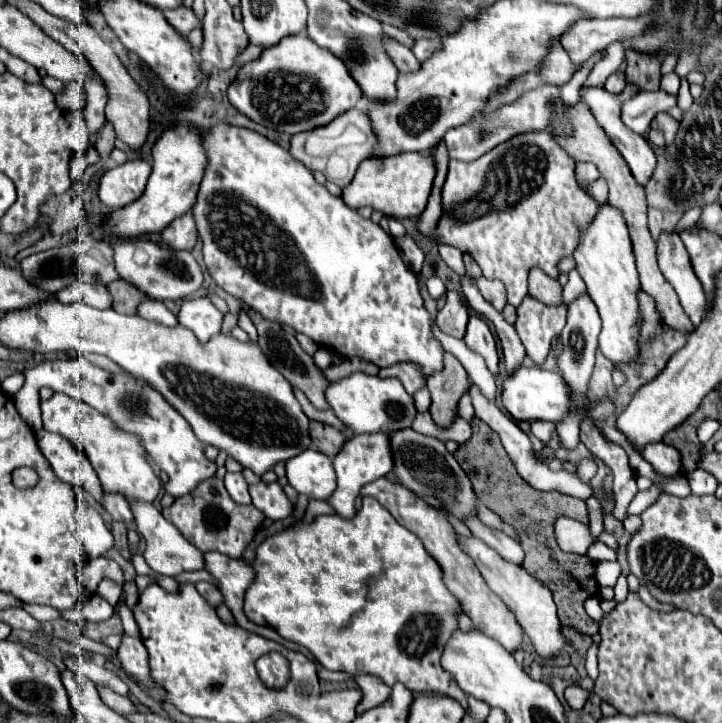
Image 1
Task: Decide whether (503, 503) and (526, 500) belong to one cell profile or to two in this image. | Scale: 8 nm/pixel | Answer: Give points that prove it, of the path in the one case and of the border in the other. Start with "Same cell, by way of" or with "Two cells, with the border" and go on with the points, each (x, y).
Same cell, by way of (514, 504)

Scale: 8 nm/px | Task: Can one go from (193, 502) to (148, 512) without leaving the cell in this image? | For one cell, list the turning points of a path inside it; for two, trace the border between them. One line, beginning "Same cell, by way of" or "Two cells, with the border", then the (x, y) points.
Two cells, with the border (161, 510), (162, 515), (182, 533), (184, 539), (187, 539), (203, 553)

